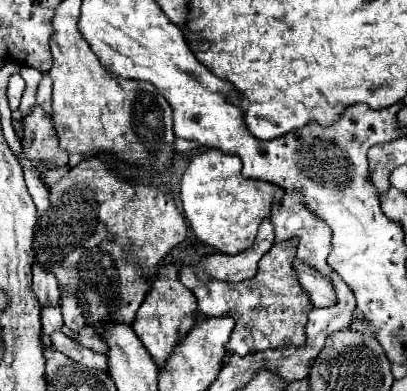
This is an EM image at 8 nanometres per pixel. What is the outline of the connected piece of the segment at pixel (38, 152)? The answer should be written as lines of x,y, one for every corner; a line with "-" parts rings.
33,105
31,113
23,119
25,129
25,143
23,143
23,155
37,167
37,171
43,171
41,163
55,163
65,165
69,153
59,147
59,137
53,125
53,115
43,111
41,105

